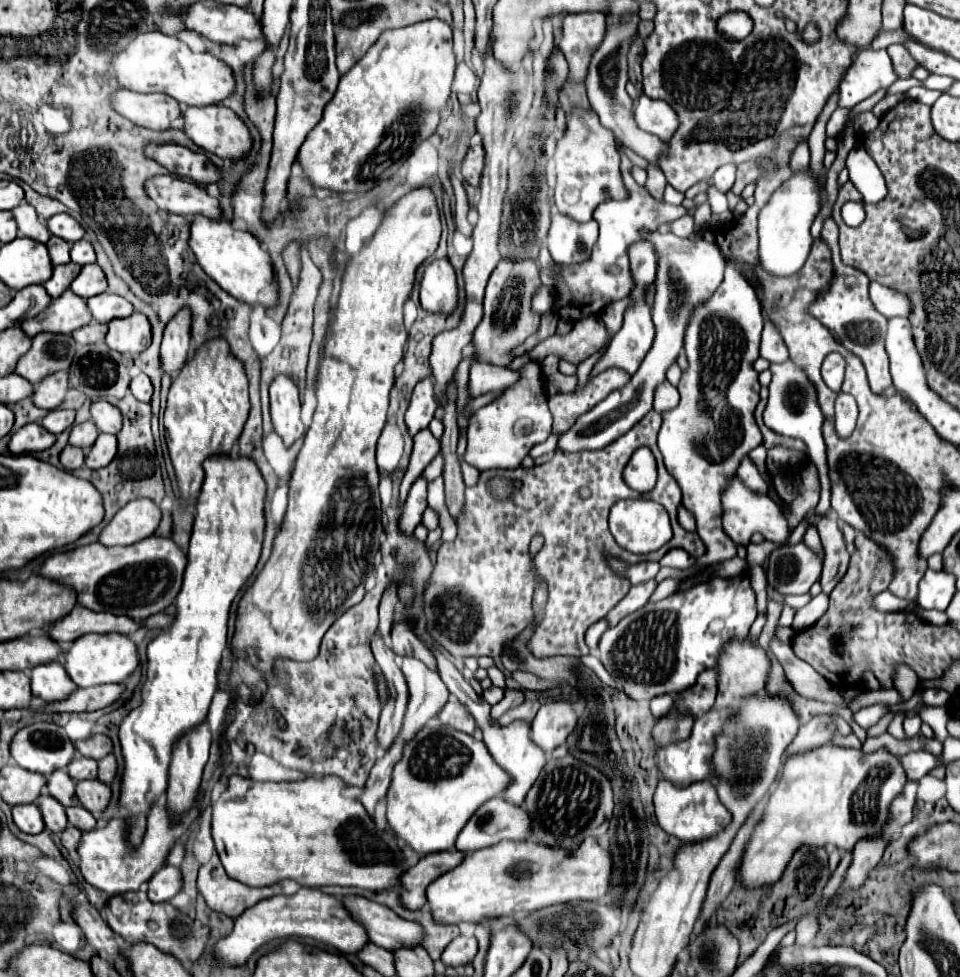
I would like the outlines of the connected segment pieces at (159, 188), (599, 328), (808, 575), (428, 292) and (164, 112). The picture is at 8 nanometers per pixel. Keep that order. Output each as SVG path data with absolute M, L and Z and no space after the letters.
M156 175L146 179L144 189L162 211L174 211L184 217L200 213L210 219L222 215L218 199L210 197L202 185L182 181L174 175Z
M590 315L586 319L576 321L568 335L552 335L540 341L528 355L537 362L543 361L550 354L560 355L562 360L578 365L603 347L607 341L608 331L602 319Z
M806 543L774 549L770 553L768 581L782 595L808 593L820 577L822 559Z
M434 259L420 279L420 303L426 311L450 313L458 301L456 275L448 259Z
M118 89L116 93L112 93L110 105L118 115L124 115L128 121L158 131L168 129L182 115L180 103L160 93L142 95L128 89Z

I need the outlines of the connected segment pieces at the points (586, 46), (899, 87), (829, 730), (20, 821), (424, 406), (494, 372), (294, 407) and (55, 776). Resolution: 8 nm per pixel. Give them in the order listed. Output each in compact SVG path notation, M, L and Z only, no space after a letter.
M600 11L572 13L564 17L564 27L562 27L562 37L558 39L558 47L568 61L572 81L578 83L584 81L590 57L600 45L604 29L606 23Z
M910 78L910 79L898 79L889 88L886 95L894 93L906 93L910 88L914 86L922 86L922 81Z
M818 715L812 721L800 725L794 741L784 751L782 761L786 761L792 755L802 755L804 751L812 751L816 747L822 747L824 743L828 743L832 739L834 729L836 727L834 727L830 715Z
M36 803L12 807L12 817L18 829L24 833L40 833L44 829L44 821Z
M426 377L414 387L410 405L404 413L404 423L408 427L410 437L414 437L418 431L428 427L436 407L438 407L438 399L434 395L434 383L432 383L432 377Z
M474 363L470 367L470 391L474 397L494 391L494 389L514 385L516 381L520 381L518 369L492 367L492 365L484 365L484 363Z
M278 375L270 383L270 411L272 411L272 425L276 433L284 439L286 447L292 447L304 435L304 425L300 419L300 391L290 375Z
M54 771L48 781L46 781L46 789L48 793L60 801L64 807L70 807L70 805L78 805L78 799L76 799L76 793L74 793L74 787L76 783L68 777L66 771Z

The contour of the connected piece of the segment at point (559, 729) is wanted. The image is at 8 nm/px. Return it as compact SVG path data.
M552 701L540 707L530 725L530 739L546 753L566 743L572 727L576 727L576 713L566 701Z

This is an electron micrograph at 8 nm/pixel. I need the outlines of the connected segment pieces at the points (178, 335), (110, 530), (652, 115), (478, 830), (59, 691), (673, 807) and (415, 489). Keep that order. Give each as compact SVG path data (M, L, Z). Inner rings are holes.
M182 309L166 327L160 347L160 367L172 379L182 371L190 355L190 311Z
M136 499L124 505L110 525L106 525L98 541L106 547L132 545L154 533L160 523L160 509L150 499Z
M642 95L634 105L634 119L642 131L658 135L662 141L670 139L678 127L674 109L668 107L668 103L650 99L646 95Z
M502 797L486 801L466 823L456 839L456 851L472 853L498 841L526 839L530 831L530 817L522 807L516 807Z
M58 661L40 663L32 667L30 683L32 683L32 695L44 701L60 701L76 689L76 685L68 679L64 667Z
M660 779L658 789L654 793L654 807L658 825L666 833L682 839L684 843L700 843L712 839L712 835L718 835L724 827L732 823L732 813L720 803L716 787L708 781L692 783L686 789L676 789L670 781Z
M418 477L410 489L410 495L408 495L408 501L404 505L404 511L402 511L402 517L398 521L398 527L400 531L406 535L406 537L412 537L414 533L414 527L420 523L422 519L422 513L426 509L426 481L422 477Z

